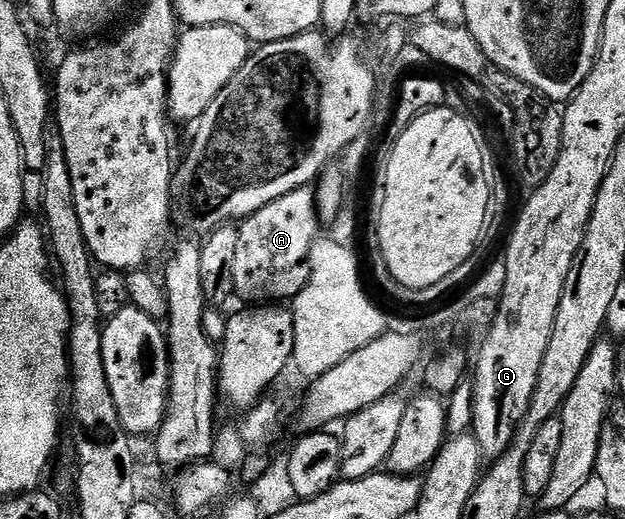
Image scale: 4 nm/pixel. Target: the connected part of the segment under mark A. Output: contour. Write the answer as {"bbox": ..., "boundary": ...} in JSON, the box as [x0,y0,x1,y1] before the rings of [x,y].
{"bbox":[233,185,321,303],"boundary":[[[302,185],[281,199],[273,199],[261,211],[244,217],[238,226],[237,255],[233,255],[233,289],[245,303],[279,303],[292,300],[311,274],[311,246],[321,232],[315,216],[315,191]]]}

